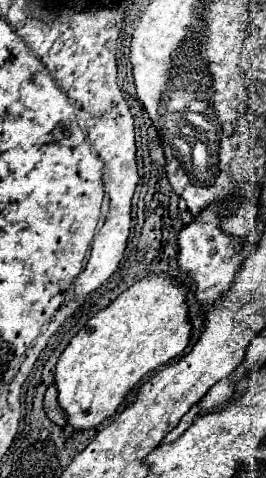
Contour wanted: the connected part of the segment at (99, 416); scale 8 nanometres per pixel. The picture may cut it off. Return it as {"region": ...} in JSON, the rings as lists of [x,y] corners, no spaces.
{"region":[[[152,274],[134,282],[128,290],[124,290],[108,308],[100,310],[88,324],[70,340],[68,348],[62,352],[56,366],[56,388],[58,388],[58,404],[66,412],[66,420],[70,426],[78,430],[96,428],[102,420],[112,416],[116,408],[126,400],[128,392],[152,370],[166,364],[174,356],[180,356],[182,350],[190,342],[192,326],[188,322],[188,304],[186,304],[188,288],[178,284],[176,278],[168,274]]]}

